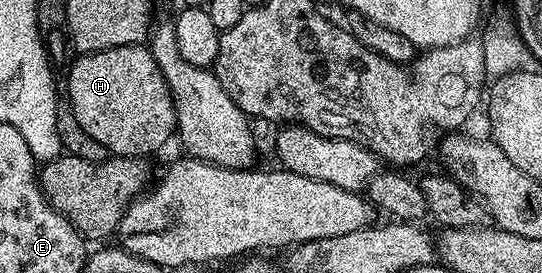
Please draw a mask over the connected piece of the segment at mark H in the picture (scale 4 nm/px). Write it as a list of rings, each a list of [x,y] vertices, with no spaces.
[[[149,46],[113,47],[82,53],[77,58],[69,64],[66,91],[70,94],[70,111],[88,138],[107,147],[114,157],[150,157],[170,135],[172,139],[178,125],[174,98]]]

